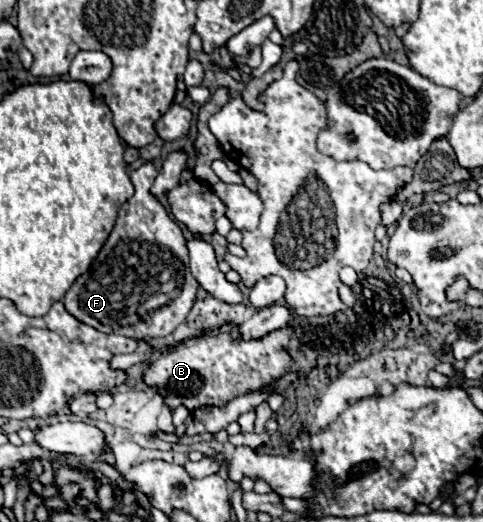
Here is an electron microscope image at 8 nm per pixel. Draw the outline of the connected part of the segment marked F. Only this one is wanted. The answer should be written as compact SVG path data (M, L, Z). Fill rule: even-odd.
M146 162L138 170L130 172L134 184L134 196L128 198L118 210L118 220L114 224L114 230L110 232L108 240L100 248L90 270L76 278L76 282L72 284L72 288L66 292L62 300L66 310L80 322L106 334L120 334L146 342L150 342L152 338L164 338L172 334L176 326L186 320L198 290L198 282L194 280L188 268L188 248L184 234L180 226L170 218L168 210L160 204L160 200L150 194L150 186L154 184L156 176L158 176L158 168L154 162Z

